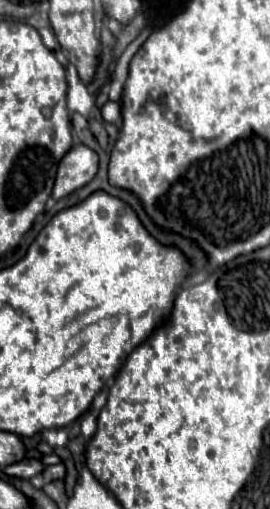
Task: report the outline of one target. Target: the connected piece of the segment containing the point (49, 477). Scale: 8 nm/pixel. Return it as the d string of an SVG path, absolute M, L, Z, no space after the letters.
M56 464L56 466L46 466L46 470L42 472L46 482L54 482L54 480L64 480L66 476L66 466L64 464Z

